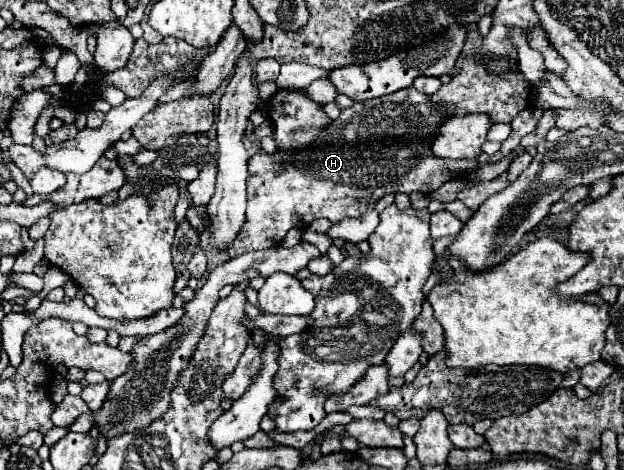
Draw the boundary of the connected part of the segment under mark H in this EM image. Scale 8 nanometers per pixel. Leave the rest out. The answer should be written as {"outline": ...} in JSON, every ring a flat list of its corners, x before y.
{"outline":[[407,87,401,91,395,91,385,97,375,97,367,101,359,101,353,107,345,109,339,119,315,139,315,143,303,151,297,151,295,155,287,155,285,151,275,151,273,155,267,155,263,149,257,149,257,153,249,159,249,177,247,177,247,213,245,223,241,231,237,233,235,241,227,247,229,257,239,257,249,251,259,251,267,247,277,247,285,233,291,227,307,227,317,217,327,217,331,223,339,223,345,217,359,217,367,211,375,209,375,203,387,195,387,193,433,193,439,189,445,181,451,181,455,177,461,177,465,181,465,189,457,193,457,199,463,201,469,209,477,209,487,195,493,195,495,191,501,191,511,183,509,171,503,175,491,179,491,181,471,181,471,175,477,173,479,163,477,159,443,159,437,157,431,151,431,143,435,141,437,129,447,121,447,113,439,111,435,107,435,101,431,101,425,93,419,93,415,87]]}

